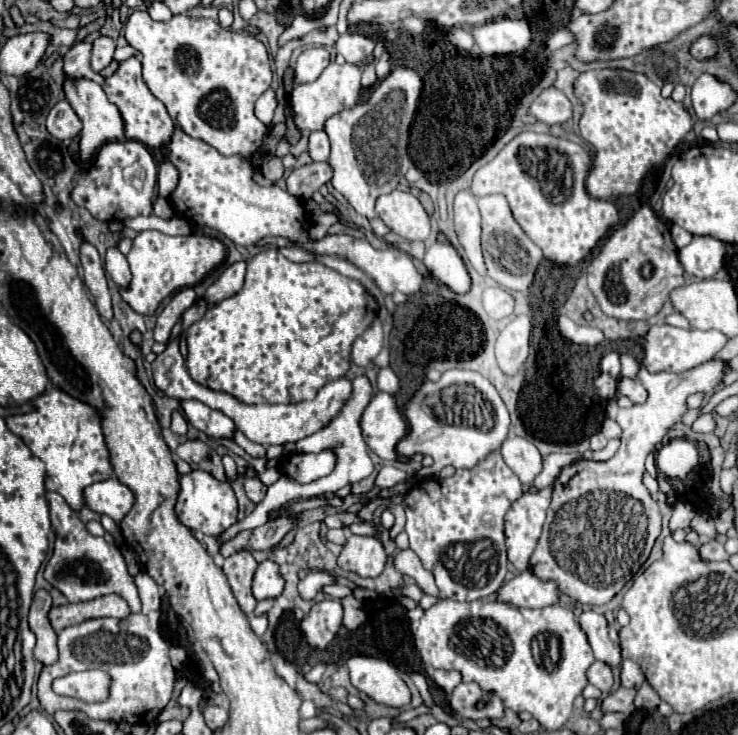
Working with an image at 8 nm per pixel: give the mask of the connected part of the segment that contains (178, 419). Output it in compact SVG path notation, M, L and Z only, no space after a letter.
M178 410L172 414L171 430L178 435L185 435L188 431L188 422Z

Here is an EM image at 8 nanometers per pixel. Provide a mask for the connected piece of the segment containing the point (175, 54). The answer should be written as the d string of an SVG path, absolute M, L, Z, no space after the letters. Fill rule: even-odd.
M136 10L126 26L128 44L142 56L142 74L150 92L164 102L170 118L192 138L204 140L224 156L242 154L250 158L262 144L268 128L254 116L254 102L272 84L270 60L264 44L246 32L224 30L210 18L176 14L168 22L156 22L146 10Z

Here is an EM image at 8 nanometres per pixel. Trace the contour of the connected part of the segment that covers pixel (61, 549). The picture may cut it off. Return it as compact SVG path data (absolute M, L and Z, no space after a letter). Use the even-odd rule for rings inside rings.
M47 492L46 498L50 502L50 519L52 528L56 530L56 544L54 554L44 570L44 578L54 588L58 588L68 598L68 602L94 600L104 594L120 594L128 602L130 612L140 612L138 590L134 586L134 580L126 572L126 562L120 550L104 538L88 534L84 522L80 522L78 514L66 504L66 500L58 492Z

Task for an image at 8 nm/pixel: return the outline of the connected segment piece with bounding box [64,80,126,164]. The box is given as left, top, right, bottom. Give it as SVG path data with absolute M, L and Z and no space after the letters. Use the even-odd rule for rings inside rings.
M66 80L64 82L64 92L66 98L70 102L70 106L74 108L74 112L78 114L78 118L82 120L82 132L80 132L80 162L88 164L92 162L94 154L98 148L102 148L106 142L112 140L124 140L124 120L120 110L108 102L104 90L100 84L92 82L92 80Z

